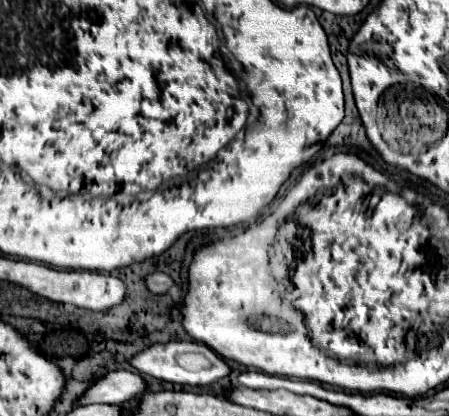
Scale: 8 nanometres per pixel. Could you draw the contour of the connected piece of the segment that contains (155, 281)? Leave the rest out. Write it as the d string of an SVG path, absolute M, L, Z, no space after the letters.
M152 273L152 275L146 277L146 285L148 285L148 289L150 289L152 293L156 293L156 295L166 295L168 289L174 285L174 281L172 281L172 277L166 275L166 273Z

